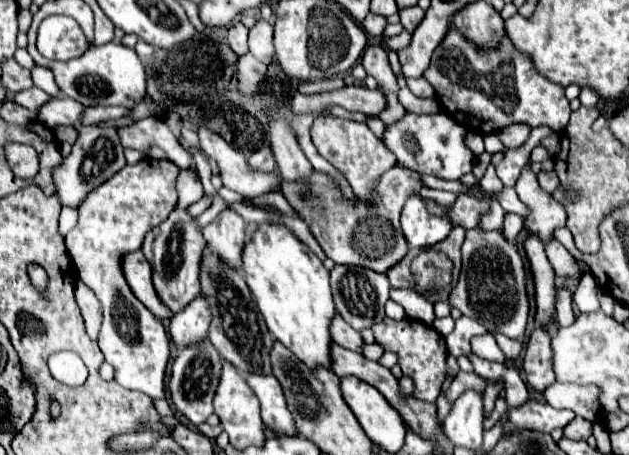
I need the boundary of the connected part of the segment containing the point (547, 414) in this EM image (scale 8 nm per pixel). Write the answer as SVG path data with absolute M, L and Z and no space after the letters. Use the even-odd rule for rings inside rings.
M530 400L522 408L510 408L510 420L504 426L504 432L514 432L520 428L532 428L540 432L552 432L554 428L564 428L570 420L574 420L574 412L556 410L548 402Z

